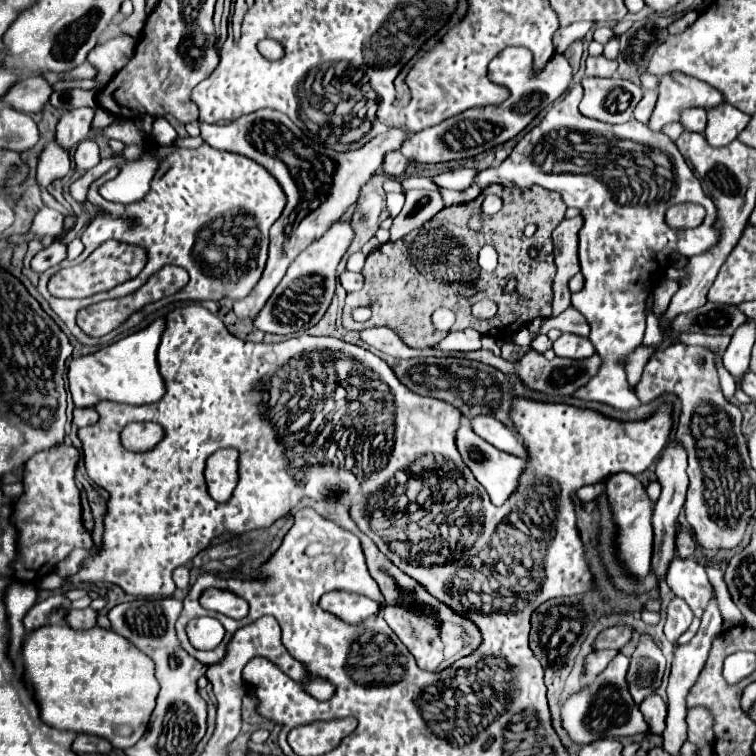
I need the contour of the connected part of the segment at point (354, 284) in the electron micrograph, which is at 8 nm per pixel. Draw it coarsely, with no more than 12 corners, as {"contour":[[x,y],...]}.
{"contour":[[345,270],[338,279],[348,293],[364,285],[361,273]]}

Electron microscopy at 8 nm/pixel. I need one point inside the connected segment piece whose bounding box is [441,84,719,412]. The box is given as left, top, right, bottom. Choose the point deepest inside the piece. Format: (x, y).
(623, 178)

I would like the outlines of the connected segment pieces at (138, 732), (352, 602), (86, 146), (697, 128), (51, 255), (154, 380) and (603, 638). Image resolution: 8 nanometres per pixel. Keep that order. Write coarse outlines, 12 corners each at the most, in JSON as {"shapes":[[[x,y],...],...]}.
{"shapes":[[[99,626],[33,630],[23,678],[51,728],[127,750],[155,664]],[[327,592],[319,606],[347,624],[379,610],[353,592]],[[87,138],[73,154],[83,170],[99,164],[99,147]],[[683,110],[681,122],[689,132],[705,132],[707,110]],[[53,240],[33,256],[31,268],[41,274],[65,260],[65,244]],[[163,318],[73,358],[77,408],[163,398]],[[605,628],[597,634],[593,650],[621,650],[631,628]]]}

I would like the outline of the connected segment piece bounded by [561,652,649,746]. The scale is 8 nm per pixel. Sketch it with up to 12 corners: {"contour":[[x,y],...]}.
{"contour":[[619,652],[561,702],[577,746],[649,732]]}

